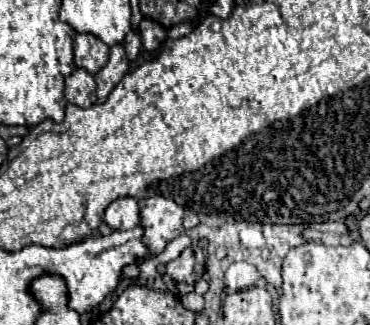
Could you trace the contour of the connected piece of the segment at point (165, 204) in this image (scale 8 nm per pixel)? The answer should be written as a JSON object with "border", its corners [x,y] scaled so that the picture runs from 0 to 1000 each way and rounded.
{"border":[[[408,603],[378,622],[378,689],[392,702],[386,745],[408,782],[430,782],[451,745],[478,732],[495,708],[495,634],[462,609]]]}

